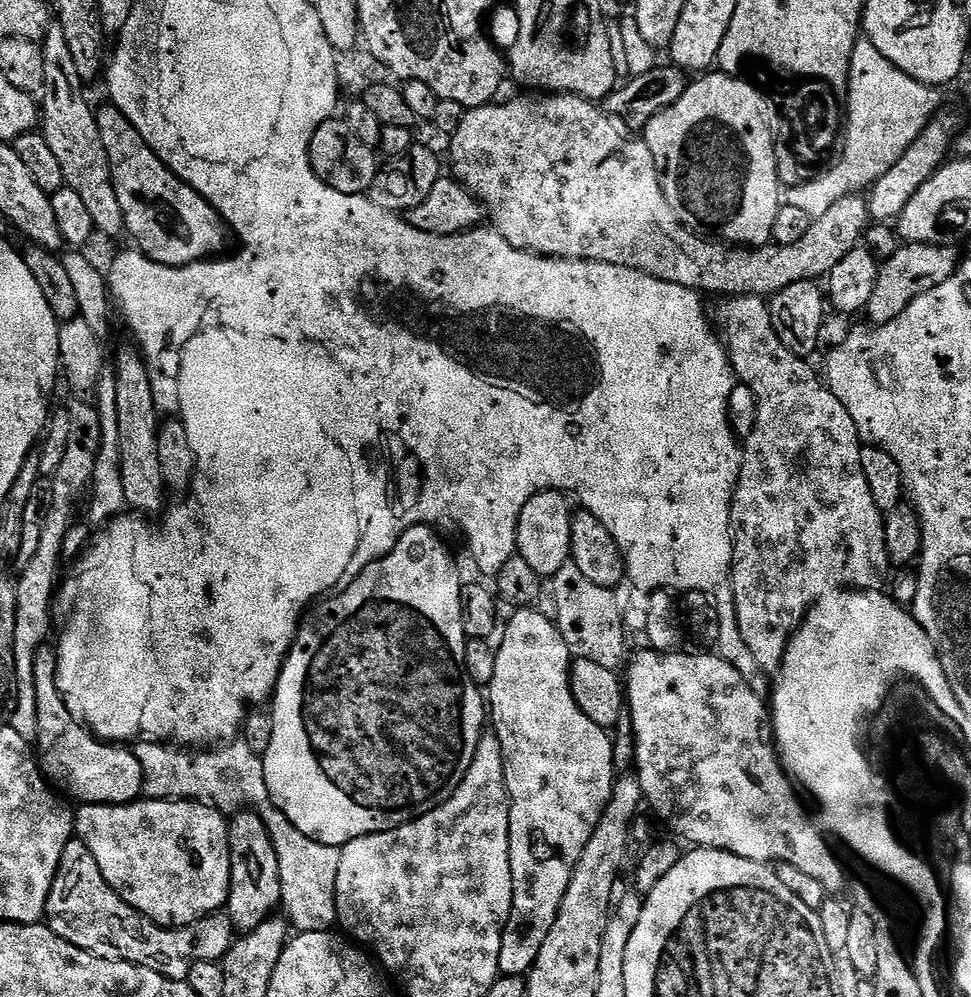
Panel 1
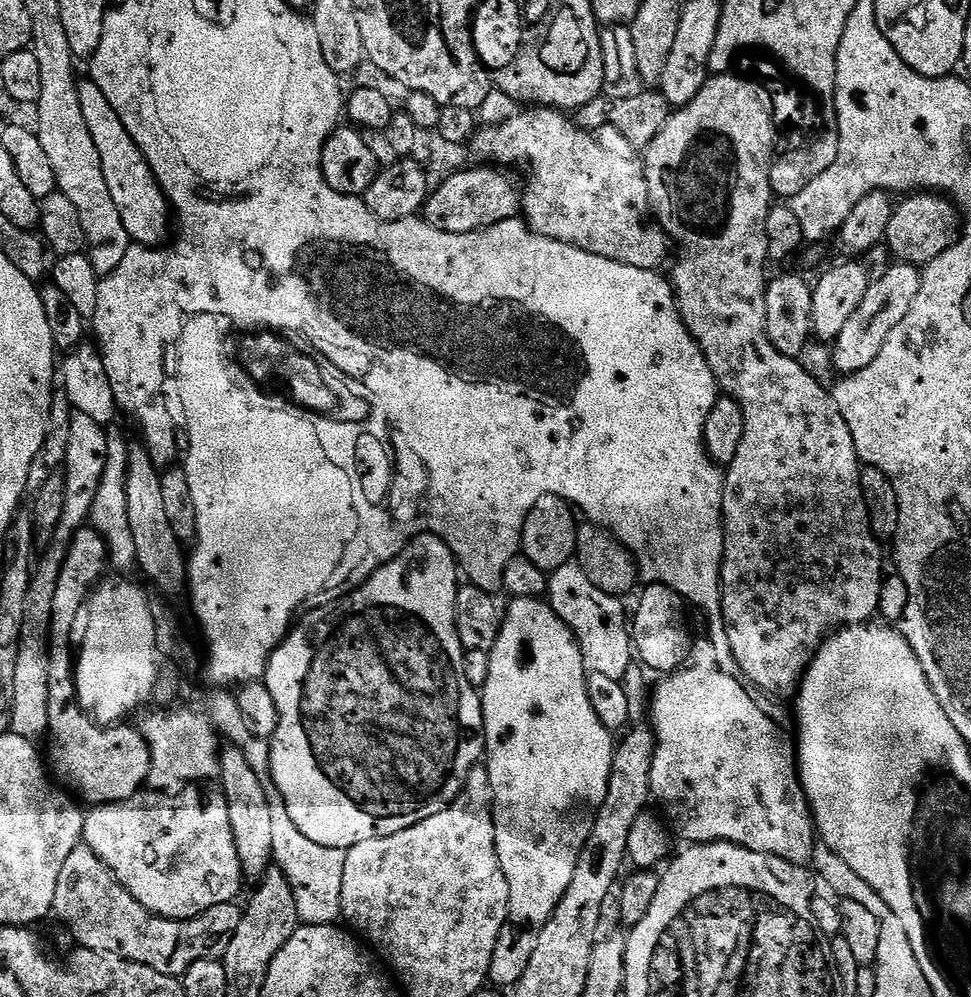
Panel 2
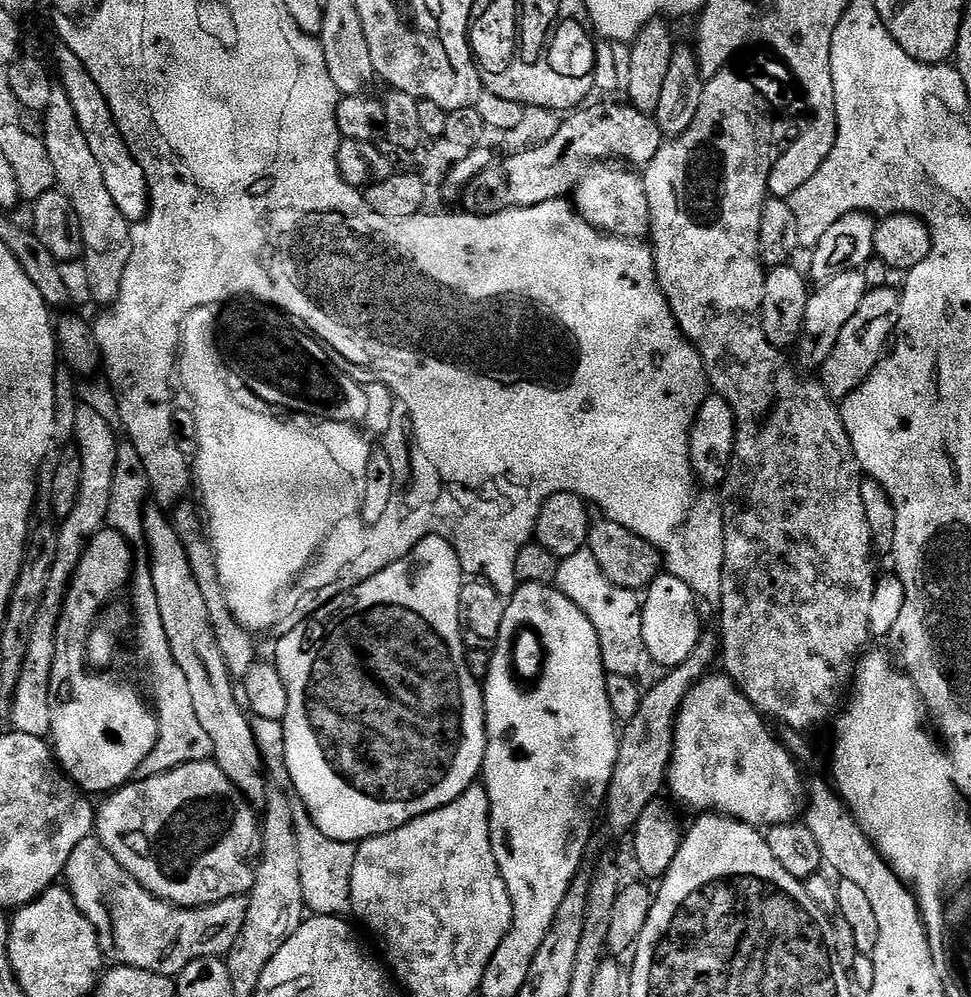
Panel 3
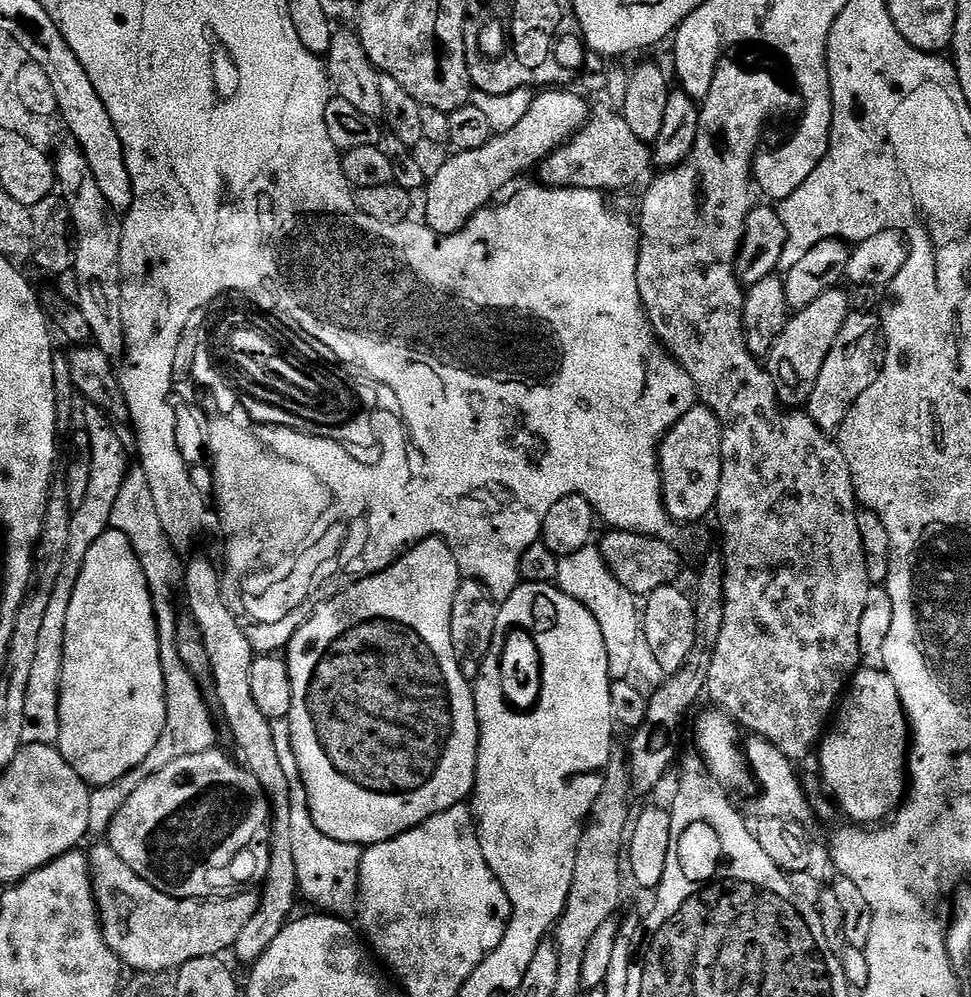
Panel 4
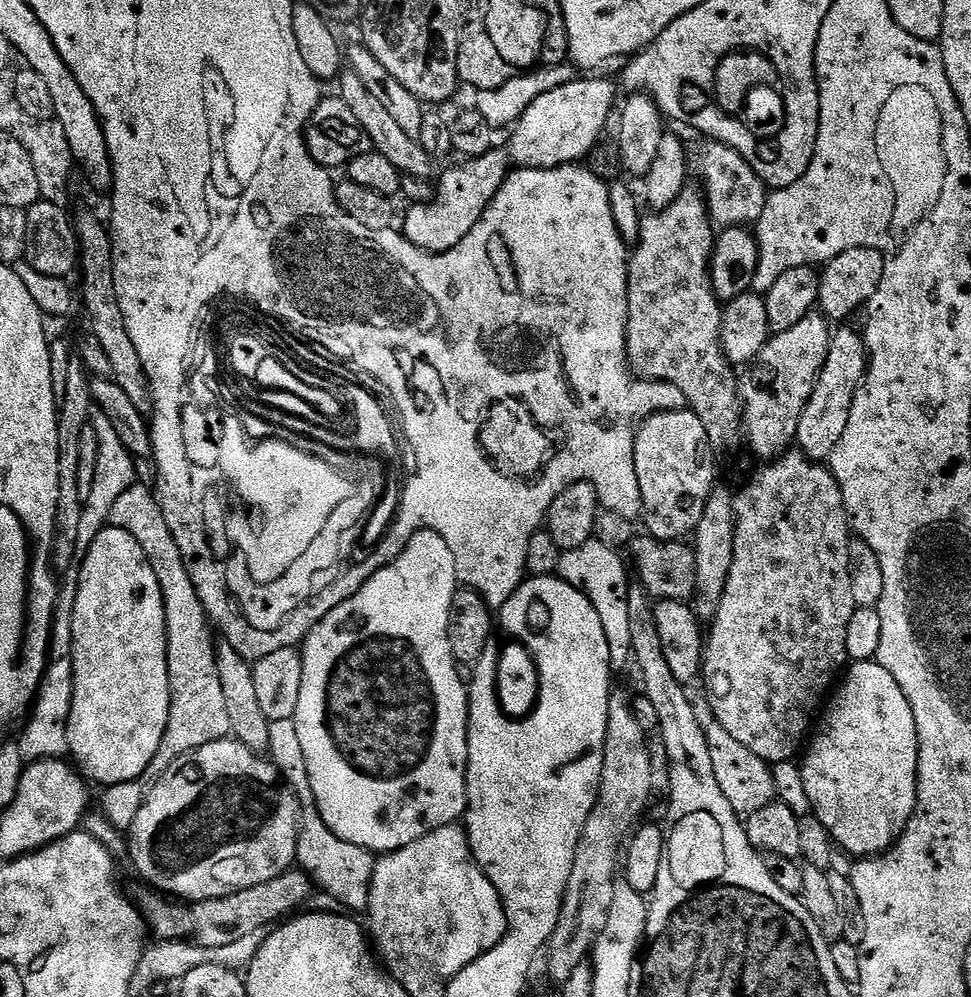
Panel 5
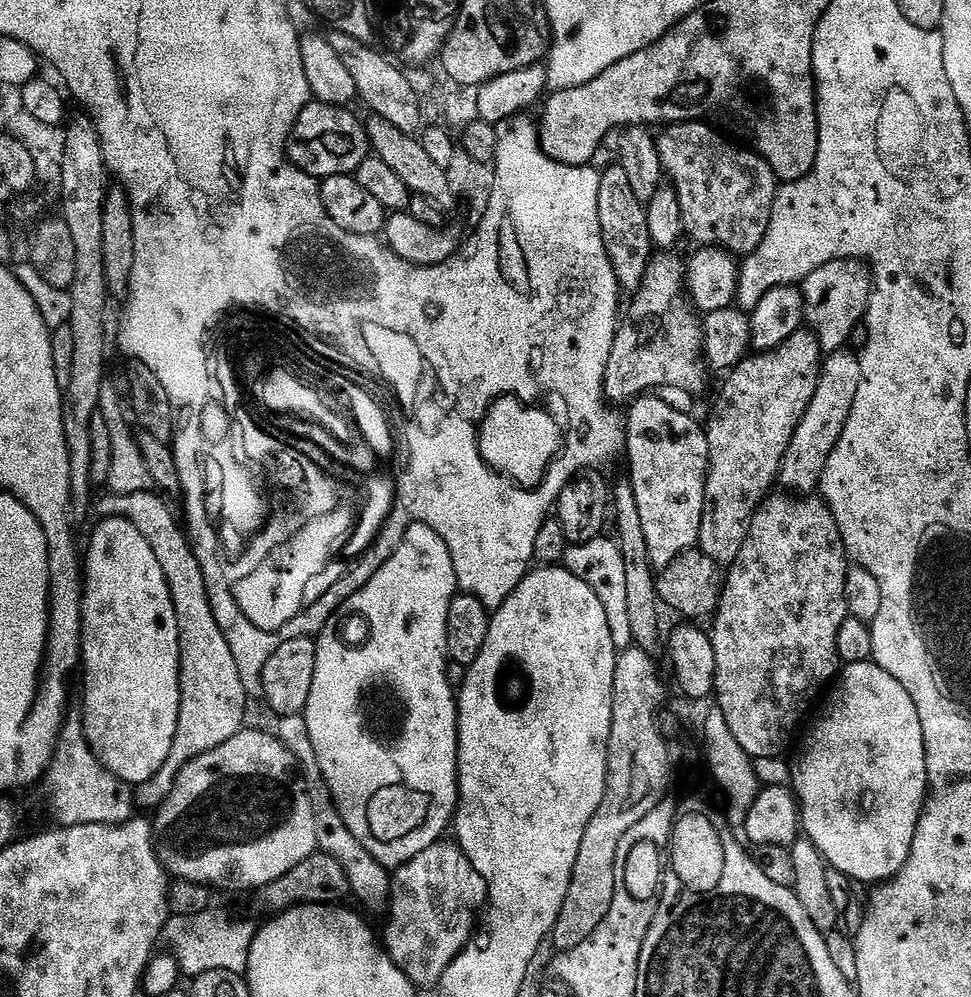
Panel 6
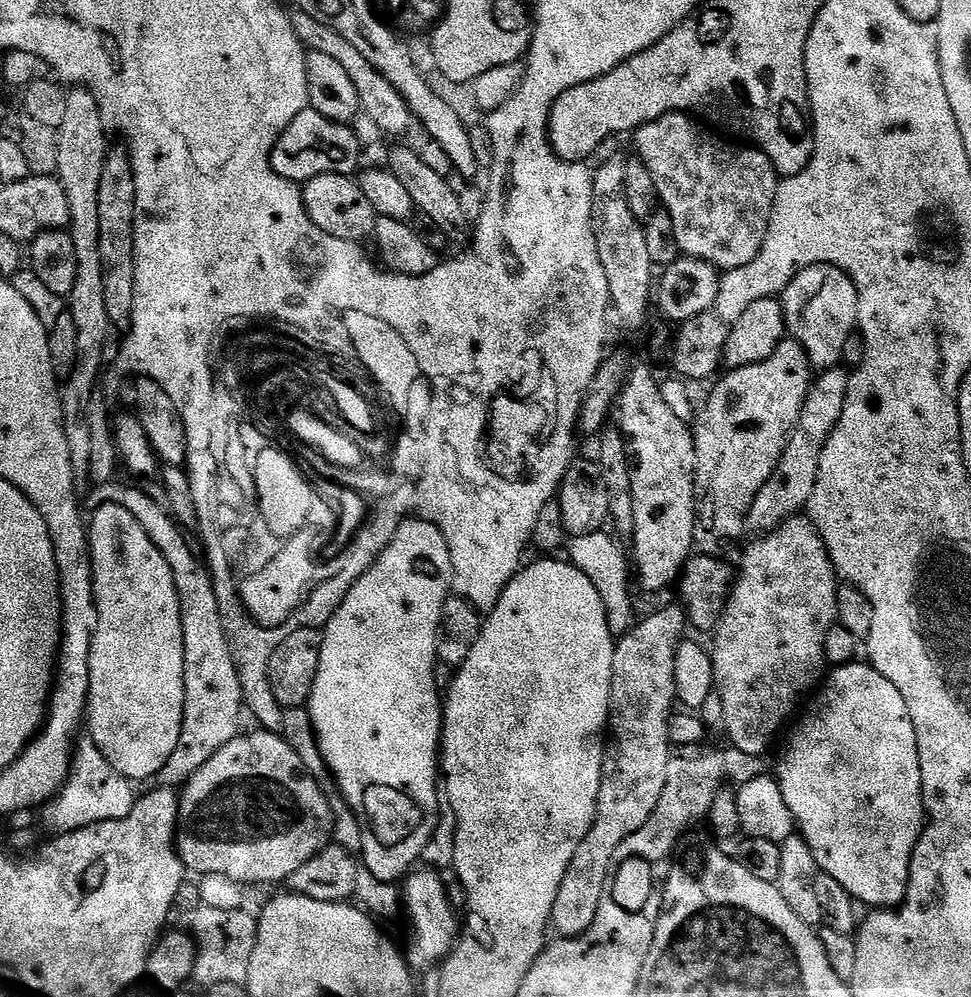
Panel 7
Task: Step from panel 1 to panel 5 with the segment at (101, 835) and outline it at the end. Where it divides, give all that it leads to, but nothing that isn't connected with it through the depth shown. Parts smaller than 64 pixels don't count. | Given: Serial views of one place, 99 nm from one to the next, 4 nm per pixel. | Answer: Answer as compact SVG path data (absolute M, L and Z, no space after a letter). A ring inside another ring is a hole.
M225 738L218 742L210 742L206 746L198 746L198 750L179 756L153 784L156 785L149 792L147 789L146 795L141 799L138 818L134 818L134 822L128 827L126 839L128 839L128 856L132 859L133 866L140 871L140 876L146 883L153 884L160 891L157 893L167 894L180 902L217 900L235 892L250 890L250 886L262 886L262 882L270 882L270 878L278 878L296 864L296 847L300 833L298 798L284 783L280 769L272 763L271 759L265 758L261 753L252 752L240 740Z

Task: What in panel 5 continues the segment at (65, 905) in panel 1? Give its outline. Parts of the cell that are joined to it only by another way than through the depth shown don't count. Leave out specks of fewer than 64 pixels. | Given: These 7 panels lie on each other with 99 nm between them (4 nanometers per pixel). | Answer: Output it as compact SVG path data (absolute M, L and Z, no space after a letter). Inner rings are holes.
M289 870L278 878L270 878L270 882L262 882L262 886L250 886L250 890L235 892L217 900L201 900L191 906L156 898L160 900L154 901L148 909L143 909L142 915L147 927L156 931L157 941L194 938L195 943L204 948L221 948L230 946L230 942L238 942L238 938L246 938L246 934L254 934L254 930L267 929L291 917L299 909L296 908L299 904L307 902L311 892L314 892L312 877L303 870Z

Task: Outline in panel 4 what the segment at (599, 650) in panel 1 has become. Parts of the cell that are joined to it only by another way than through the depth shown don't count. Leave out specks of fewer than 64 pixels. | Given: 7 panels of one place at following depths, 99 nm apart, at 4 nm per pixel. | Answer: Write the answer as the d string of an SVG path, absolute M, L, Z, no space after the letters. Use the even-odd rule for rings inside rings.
M596 546L574 550L574 554L561 556L554 583L567 596L582 602L582 606L586 606L590 614L594 614L598 630L602 630L602 638L606 641L608 673L613 681L628 680L632 676L632 667L636 664L636 655L642 652L642 608L638 597L626 590L626 586L622 586L618 578L614 578L610 566L606 566L599 547Z

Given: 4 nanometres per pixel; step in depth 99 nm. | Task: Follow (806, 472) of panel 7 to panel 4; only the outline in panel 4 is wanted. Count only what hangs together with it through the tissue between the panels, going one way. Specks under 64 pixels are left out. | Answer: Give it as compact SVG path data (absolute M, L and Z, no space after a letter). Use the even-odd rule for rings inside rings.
M849 311L842 331L834 341L834 347L830 354L826 354L826 363L818 374L818 382L814 382L814 390L806 405L808 417L821 430L829 434L839 433L842 422L846 422L846 414L852 409L854 402L858 402L858 398L862 398L862 394L866 394L866 390L874 382L881 348L881 317L871 316L868 312Z

